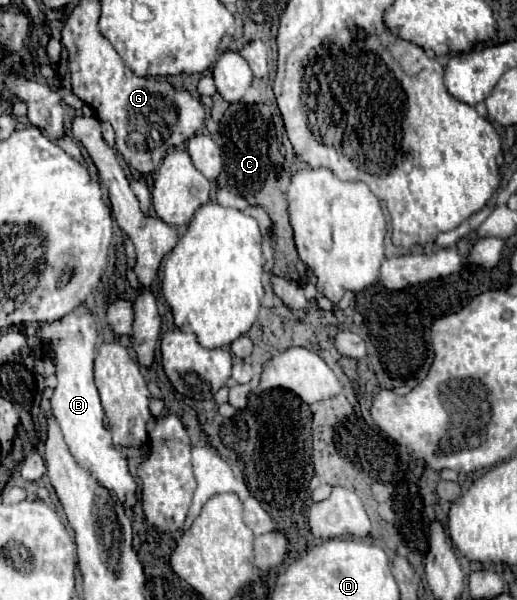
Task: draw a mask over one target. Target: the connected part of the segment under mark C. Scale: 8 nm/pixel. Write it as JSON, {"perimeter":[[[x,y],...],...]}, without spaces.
{"perimeter":[[[231,104],[219,122],[219,134],[223,138],[223,170],[227,174],[229,190],[243,196],[249,204],[261,206],[273,222],[273,264],[271,274],[295,280],[299,284],[307,282],[307,266],[297,256],[293,244],[293,232],[289,226],[287,198],[285,190],[289,186],[291,170],[285,168],[285,158],[277,148],[275,128],[267,110],[255,104]]]}

